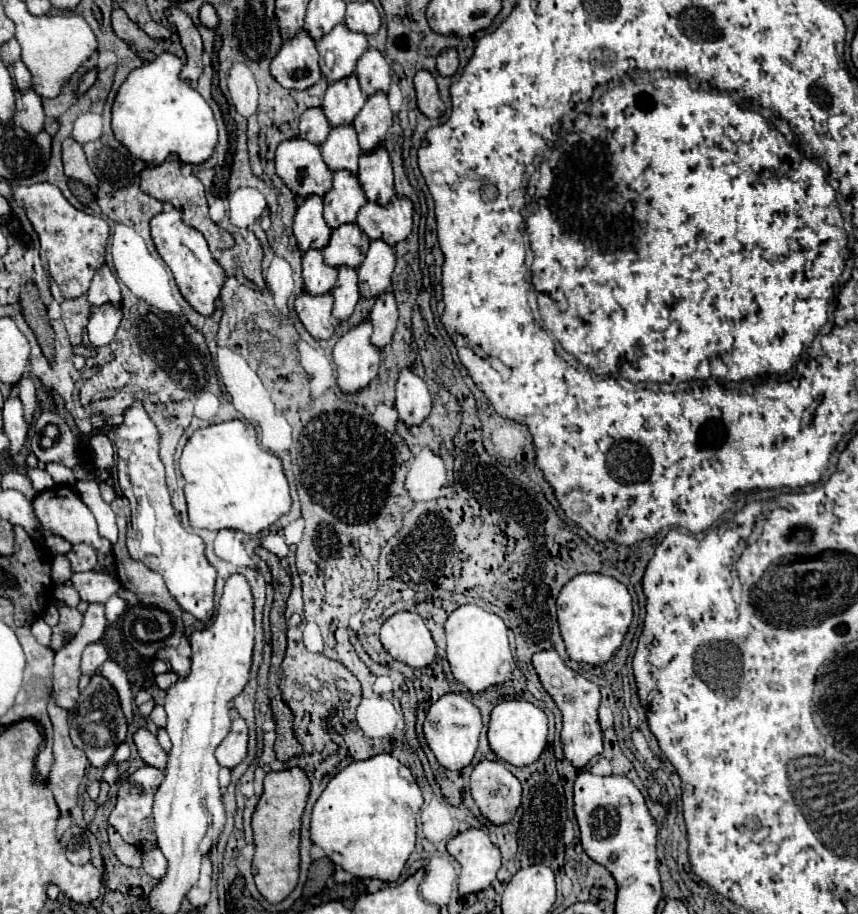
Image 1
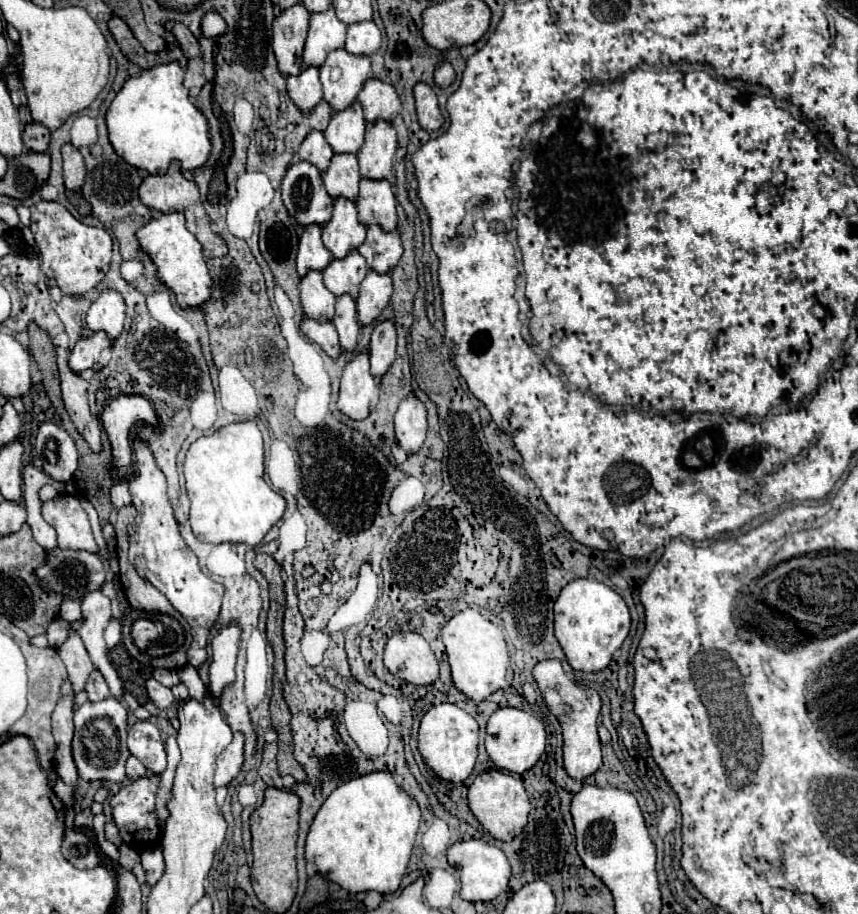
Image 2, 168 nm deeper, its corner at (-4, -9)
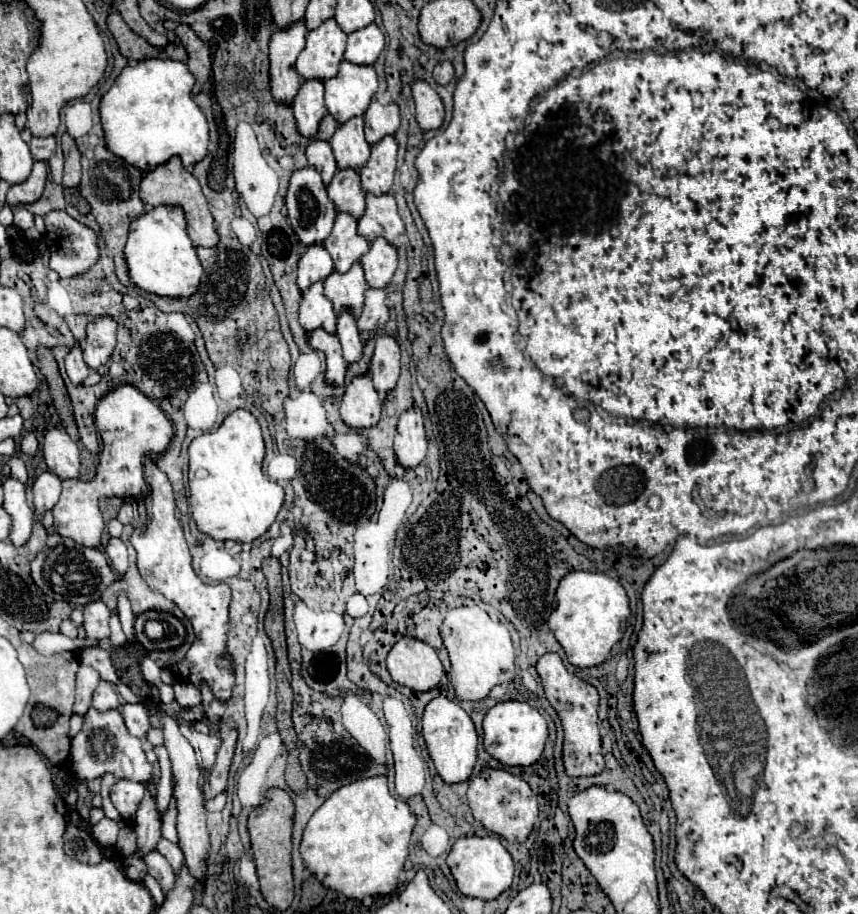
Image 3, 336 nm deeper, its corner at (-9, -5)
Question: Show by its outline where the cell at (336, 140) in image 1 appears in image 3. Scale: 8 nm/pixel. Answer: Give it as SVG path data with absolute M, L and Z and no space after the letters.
M338 169L328 185L328 197L338 211L348 211L356 219L364 213L364 189L360 185L360 173L356 169Z

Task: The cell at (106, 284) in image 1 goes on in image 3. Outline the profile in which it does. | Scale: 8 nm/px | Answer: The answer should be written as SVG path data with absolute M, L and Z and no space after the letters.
M100 315L88 323L88 335L84 339L84 361L90 369L104 365L116 347L118 321L112 315Z

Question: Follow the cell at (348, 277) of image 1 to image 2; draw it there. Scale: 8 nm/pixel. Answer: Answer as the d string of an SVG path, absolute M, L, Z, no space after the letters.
M343 295L343 297L337 299L333 325L339 333L339 343L341 343L343 351L353 353L355 347L357 347L359 325L357 325L357 307L355 307L355 301L349 295Z

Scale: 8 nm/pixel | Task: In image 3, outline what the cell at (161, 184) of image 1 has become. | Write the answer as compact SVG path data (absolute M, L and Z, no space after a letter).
M172 157L166 165L158 165L154 171L150 171L142 183L140 183L140 199L146 203L146 205L180 205L186 213L186 219L188 219L188 233L190 233L190 239L194 241L196 247L216 247L220 237L214 229L214 219L208 211L208 201L200 189L200 183L198 179L188 173L184 167L182 167L182 161L180 157Z

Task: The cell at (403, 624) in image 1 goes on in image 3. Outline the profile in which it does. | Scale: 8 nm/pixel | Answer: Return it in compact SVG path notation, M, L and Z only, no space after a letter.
M402 637L388 653L392 679L414 691L430 691L444 675L442 663L428 643L416 637Z

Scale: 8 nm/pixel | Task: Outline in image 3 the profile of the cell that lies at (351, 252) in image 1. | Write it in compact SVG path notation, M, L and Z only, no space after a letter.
M354 263L346 273L334 271L324 279L324 293L334 303L336 313L342 313L342 309L354 309L354 317L358 317L358 313L362 313L366 289L368 285L360 263Z

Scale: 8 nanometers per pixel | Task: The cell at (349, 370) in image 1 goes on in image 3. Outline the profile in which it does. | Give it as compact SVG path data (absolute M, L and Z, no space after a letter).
M368 373L356 375L348 385L340 403L340 417L348 427L364 429L372 427L380 419L382 401L374 389L372 377Z

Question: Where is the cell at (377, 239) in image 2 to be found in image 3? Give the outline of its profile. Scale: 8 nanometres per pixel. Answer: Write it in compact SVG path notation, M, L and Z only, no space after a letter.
M384 237L370 243L370 251L360 259L368 287L386 287L398 267L398 249Z

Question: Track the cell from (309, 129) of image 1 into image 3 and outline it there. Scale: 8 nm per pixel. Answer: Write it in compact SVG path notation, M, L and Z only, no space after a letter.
M312 139L306 147L306 157L308 157L308 163L318 169L318 173L322 175L322 181L328 185L332 175L338 169L330 143L322 141L322 139Z

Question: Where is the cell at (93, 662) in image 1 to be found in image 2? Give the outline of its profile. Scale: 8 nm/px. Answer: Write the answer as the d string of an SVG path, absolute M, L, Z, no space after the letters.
M97 669L91 673L91 677L89 677L89 681L87 681L85 691L87 691L89 701L103 701L103 699L113 697L113 695L109 693L109 685L105 683L105 679L101 677L101 673L99 673Z

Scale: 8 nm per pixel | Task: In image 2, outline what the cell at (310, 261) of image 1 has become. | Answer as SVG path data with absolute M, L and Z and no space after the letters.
M309 271L301 283L299 283L299 299L301 299L301 307L305 317L313 317L315 321L331 321L333 313L335 313L335 301L337 297L323 285L323 275L321 271Z

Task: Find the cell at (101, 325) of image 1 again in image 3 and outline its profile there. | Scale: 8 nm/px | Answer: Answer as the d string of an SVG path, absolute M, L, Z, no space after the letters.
M78 343L66 355L66 373L68 373L68 377L74 385L80 385L90 373L90 367L86 365L86 361L82 357L82 349L80 349Z

